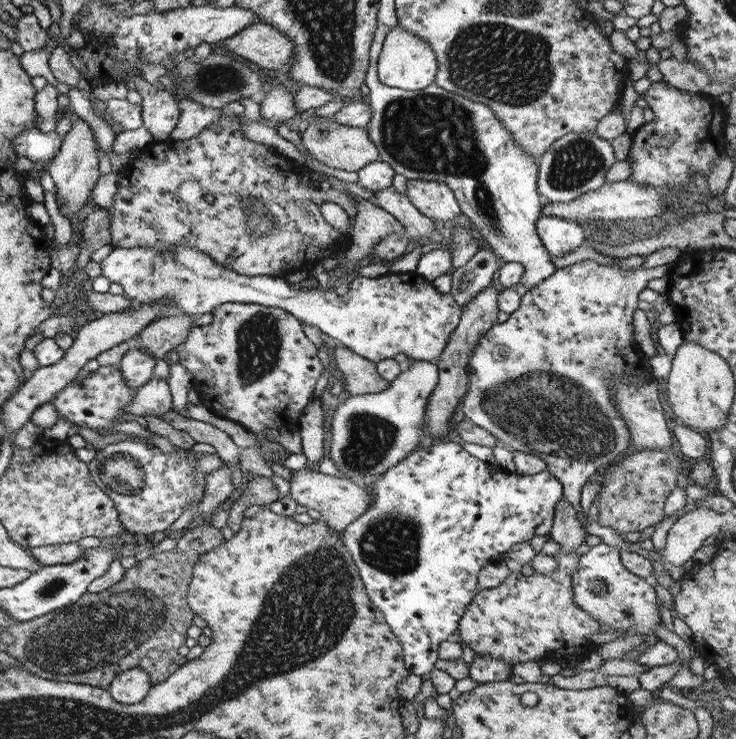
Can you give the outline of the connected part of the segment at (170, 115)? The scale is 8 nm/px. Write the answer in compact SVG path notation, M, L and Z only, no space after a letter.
M132 75L125 78L129 89L142 95L142 120L153 140L169 140L170 133L176 128L180 118L180 105L174 96L166 91L158 91L147 84L141 77Z

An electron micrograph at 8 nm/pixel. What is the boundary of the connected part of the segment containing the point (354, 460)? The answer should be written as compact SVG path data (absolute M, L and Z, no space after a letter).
M418 360L400 373L388 390L342 398L336 409L330 411L330 456L338 470L344 472L346 478L361 482L368 474L383 474L425 443L423 428L428 397L434 392L438 379L436 362Z

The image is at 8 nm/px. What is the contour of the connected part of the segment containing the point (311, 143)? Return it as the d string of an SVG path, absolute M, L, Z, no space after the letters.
M322 118L314 123L309 122L301 136L304 147L311 155L321 163L344 172L358 172L364 166L380 160L376 144L368 137L367 127L352 127L334 119Z

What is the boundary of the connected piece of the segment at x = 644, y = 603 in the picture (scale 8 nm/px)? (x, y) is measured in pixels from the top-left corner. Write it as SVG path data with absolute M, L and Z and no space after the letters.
M601 543L590 547L589 552L580 556L578 573L573 575L572 579L572 589L574 589L572 594L574 603L580 605L588 615L598 619L604 632L627 629L629 631L627 634L631 635L654 634L658 637L658 642L666 642L678 651L682 666L666 686L692 689L707 681L703 675L693 673L690 668L695 655L693 646L686 644L678 634L666 630L662 623L657 608L659 600L655 588L644 579L632 575L632 572L622 565L618 547Z

